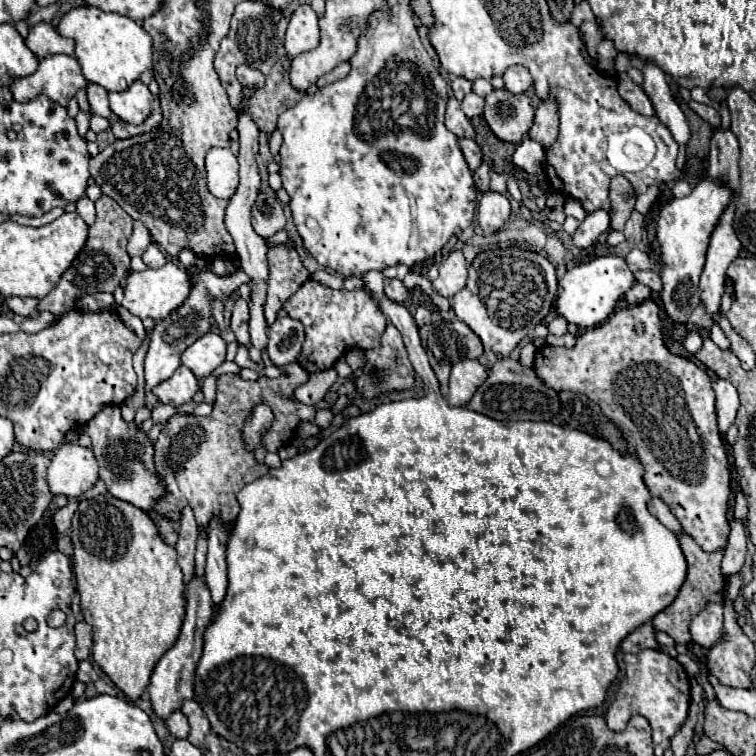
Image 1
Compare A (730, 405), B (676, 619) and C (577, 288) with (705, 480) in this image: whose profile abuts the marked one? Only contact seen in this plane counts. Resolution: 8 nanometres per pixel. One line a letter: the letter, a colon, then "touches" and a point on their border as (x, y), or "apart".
A: touches (715, 407)
B: touches (699, 545)
C: touches (601, 323)

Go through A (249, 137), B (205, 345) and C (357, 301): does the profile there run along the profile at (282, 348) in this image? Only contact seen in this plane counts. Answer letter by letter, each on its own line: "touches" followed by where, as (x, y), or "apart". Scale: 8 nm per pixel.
A: touches (267, 338)
B: apart
C: touches (304, 333)

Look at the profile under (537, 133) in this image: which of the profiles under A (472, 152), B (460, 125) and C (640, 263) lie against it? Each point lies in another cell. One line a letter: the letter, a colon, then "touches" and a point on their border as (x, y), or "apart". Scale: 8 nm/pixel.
A: apart
B: apart
C: apart

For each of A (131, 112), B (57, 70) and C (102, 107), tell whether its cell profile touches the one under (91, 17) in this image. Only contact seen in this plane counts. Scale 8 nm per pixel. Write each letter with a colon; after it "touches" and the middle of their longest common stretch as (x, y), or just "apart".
A: touches (125, 90)
B: touches (80, 68)
C: touches (100, 85)

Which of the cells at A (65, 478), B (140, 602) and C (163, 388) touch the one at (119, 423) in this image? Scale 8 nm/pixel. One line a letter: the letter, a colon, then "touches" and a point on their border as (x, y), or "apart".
A: touches (96, 461)
B: touches (128, 502)
C: apart

